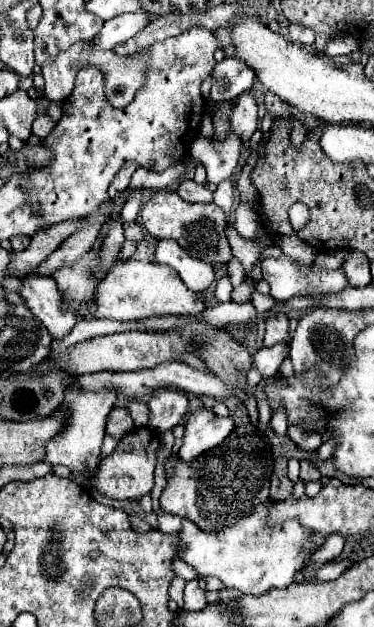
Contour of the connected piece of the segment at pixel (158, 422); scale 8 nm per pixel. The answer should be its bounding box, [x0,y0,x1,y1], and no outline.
[148,389,188,431]

